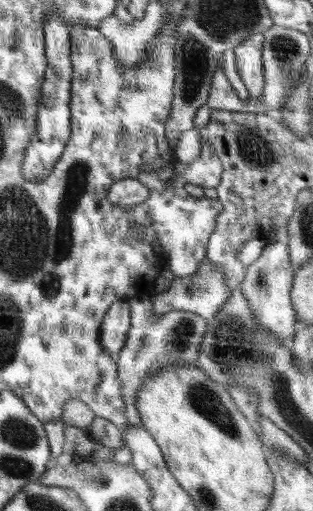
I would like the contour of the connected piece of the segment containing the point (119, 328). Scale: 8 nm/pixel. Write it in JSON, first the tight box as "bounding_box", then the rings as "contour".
{"bounding_box":[100,299,131,361],"contour":[[[127,299],[114,302],[102,319],[100,342],[115,361],[126,343],[130,321],[131,309]]]}

